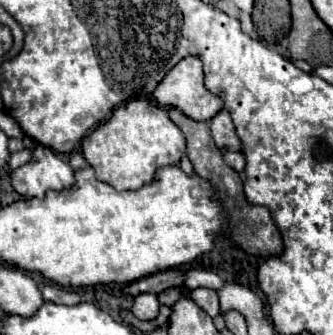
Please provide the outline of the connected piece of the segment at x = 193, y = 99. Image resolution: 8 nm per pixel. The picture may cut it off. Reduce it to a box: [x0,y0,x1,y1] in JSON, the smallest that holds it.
[153,56,223,120]

